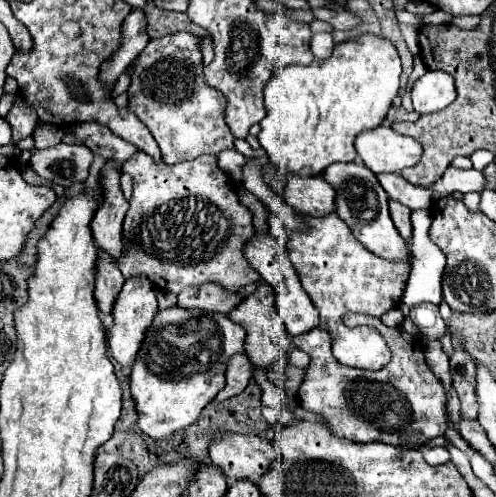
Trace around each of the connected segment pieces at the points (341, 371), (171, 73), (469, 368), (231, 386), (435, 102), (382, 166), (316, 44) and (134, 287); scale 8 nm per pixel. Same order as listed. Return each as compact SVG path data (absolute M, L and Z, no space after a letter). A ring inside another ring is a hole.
M366 317L364 325L378 329L392 351L390 363L380 371L364 371L340 365L330 349L330 333L320 327L292 339L294 345L306 351L312 359L306 369L306 379L298 391L300 407L326 417L328 425L338 437L346 437L356 443L380 441L394 447L418 449L426 441L444 435L448 425L446 391L442 389L442 381L428 369L422 347L414 347L416 341L408 343L408 335L402 329L386 327L380 319ZM386 413L392 413L394 421L390 421Z
M172 33L160 39L150 39L134 65L128 95L128 109L150 129L164 163L174 165L204 153L218 155L220 151L234 147L234 135L224 121L226 99L218 89L204 81L198 35Z
M454 349L450 357L450 371L454 389L462 401L462 417L476 417L478 415L478 401L476 401L476 363L464 349Z
M236 353L234 357L230 357L228 367L226 367L226 385L216 395L216 399L222 401L222 399L230 399L230 397L242 393L246 389L248 381L252 379L252 373L254 373L254 365L250 363L246 353Z
M426 71L412 85L412 103L414 111L420 115L436 113L448 107L456 99L454 77L444 71Z
M376 127L372 131L362 131L356 141L354 141L356 153L362 159L362 163L372 171L372 173L400 173L406 167L414 167L420 157L422 157L422 147L414 137L408 135L400 135L390 127Z
M316 33L316 35L312 37L310 47L312 47L312 53L314 53L316 59L324 59L324 57L328 57L328 55L332 53L332 49L334 49L334 39L332 39L330 33Z
M134 277L126 279L124 287L118 295L118 301L114 303L112 319L114 325L108 335L108 345L110 345L110 355L122 363L122 367L130 367L136 359L136 353L140 349L140 343L144 339L146 329L152 325L152 317L158 313L158 303L156 303L156 285L150 283L148 277Z

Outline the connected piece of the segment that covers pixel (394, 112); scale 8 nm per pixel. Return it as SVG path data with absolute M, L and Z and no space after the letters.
M392 107L386 117L388 117L388 121L416 121L418 119L418 113L404 111L402 107Z

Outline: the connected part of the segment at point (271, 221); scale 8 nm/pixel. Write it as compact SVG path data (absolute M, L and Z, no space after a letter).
M270 211L268 212L268 226L269 233L275 237L275 239L281 244L284 245L288 239L289 235L283 225L283 223Z

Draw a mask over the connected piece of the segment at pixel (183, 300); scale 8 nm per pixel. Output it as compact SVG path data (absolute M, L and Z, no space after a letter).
M202 285L202 287L190 287L184 289L178 295L180 307L198 307L204 311L218 311L228 315L238 303L242 301L240 293L228 293L228 289L222 289L222 285Z

